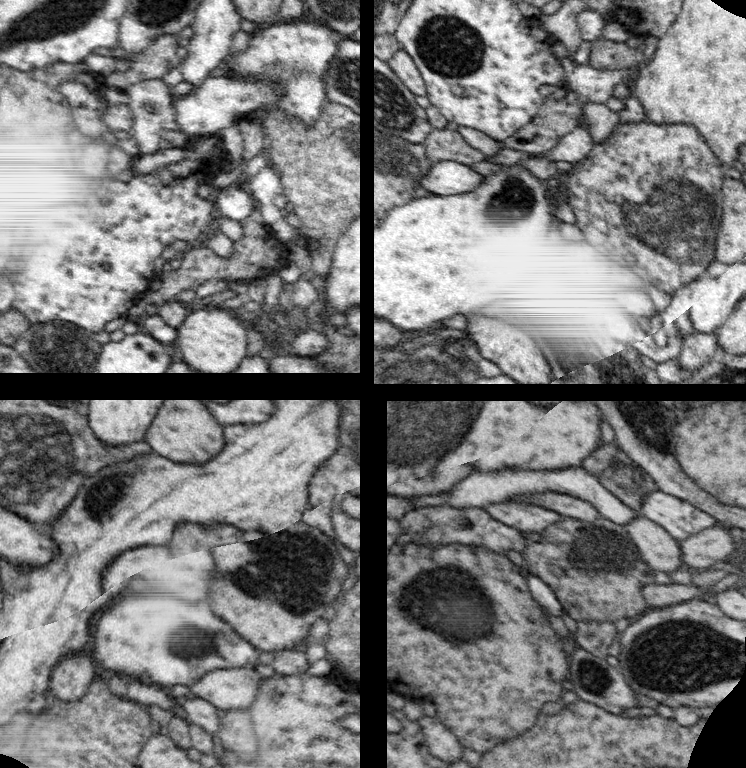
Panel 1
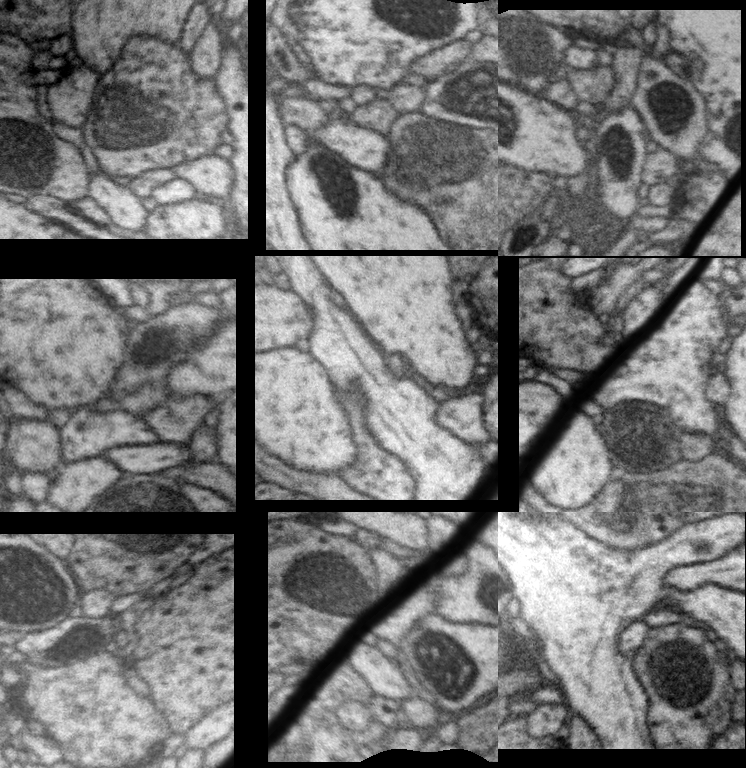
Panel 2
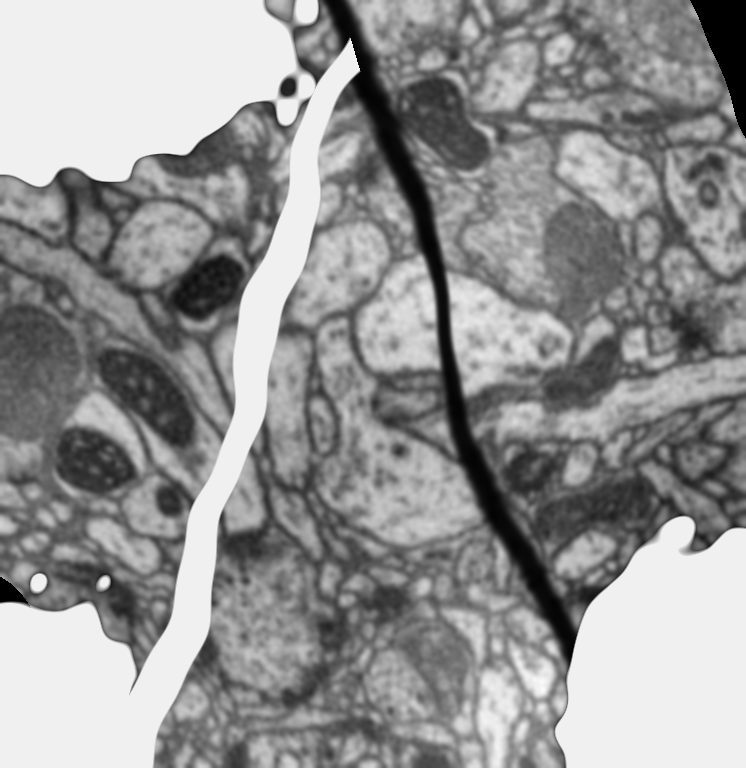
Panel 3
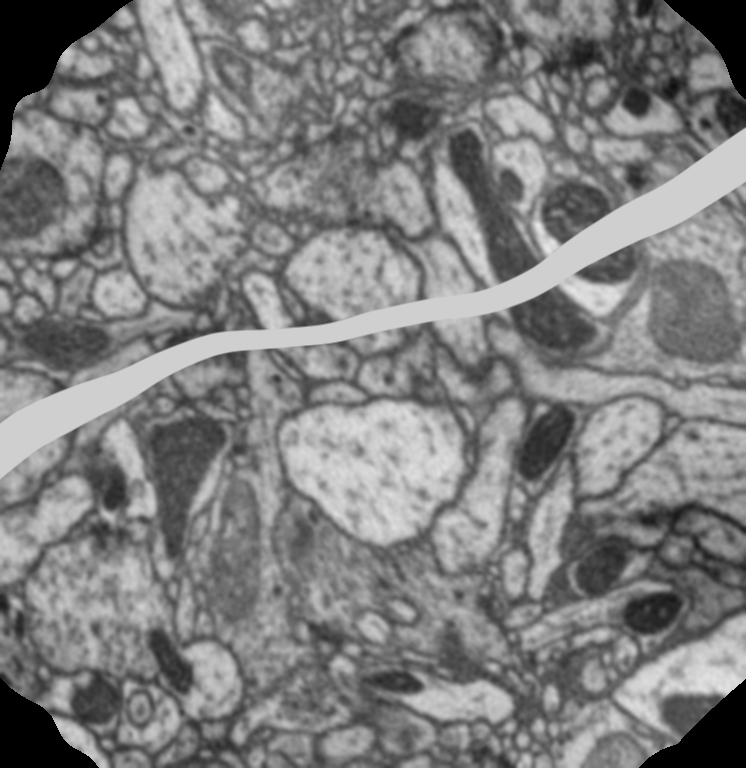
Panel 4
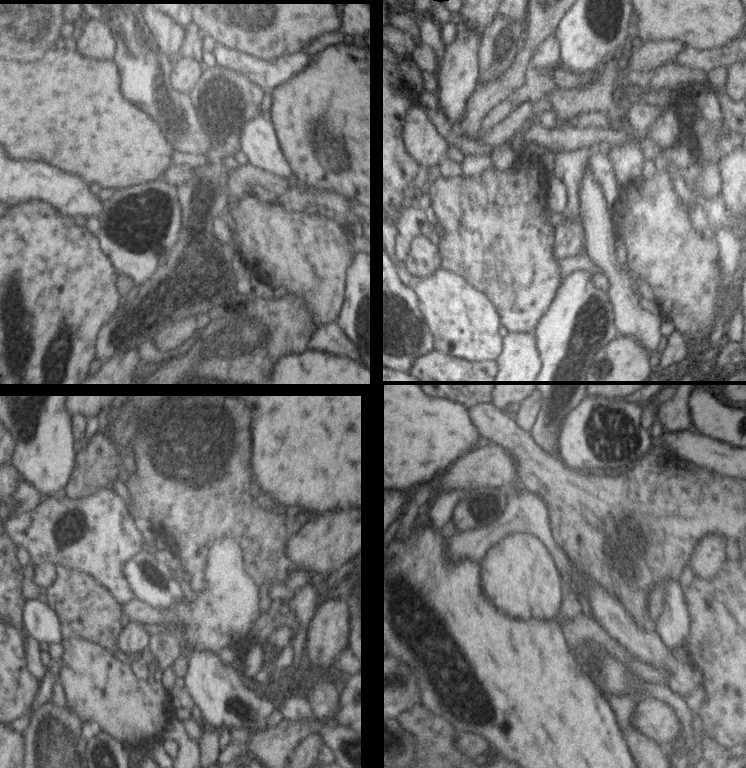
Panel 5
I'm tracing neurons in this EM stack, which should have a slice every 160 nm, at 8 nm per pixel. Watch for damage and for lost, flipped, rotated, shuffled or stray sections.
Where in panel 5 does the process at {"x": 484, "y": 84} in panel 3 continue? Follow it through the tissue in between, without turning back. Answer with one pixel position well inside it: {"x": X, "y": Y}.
{"x": 223, "y": 615}

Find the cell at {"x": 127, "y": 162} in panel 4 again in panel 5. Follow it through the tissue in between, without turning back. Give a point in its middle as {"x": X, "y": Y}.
{"x": 266, "y": 74}

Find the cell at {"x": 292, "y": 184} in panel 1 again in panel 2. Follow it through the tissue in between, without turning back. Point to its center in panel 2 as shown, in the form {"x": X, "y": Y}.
{"x": 476, "y": 188}

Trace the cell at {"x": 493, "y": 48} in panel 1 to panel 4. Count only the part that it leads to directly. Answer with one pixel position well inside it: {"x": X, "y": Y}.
{"x": 165, "y": 723}

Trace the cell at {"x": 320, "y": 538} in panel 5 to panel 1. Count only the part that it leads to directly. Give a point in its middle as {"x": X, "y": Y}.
{"x": 212, "y": 341}

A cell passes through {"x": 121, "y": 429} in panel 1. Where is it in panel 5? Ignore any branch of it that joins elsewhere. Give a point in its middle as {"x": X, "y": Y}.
{"x": 525, "y": 573}

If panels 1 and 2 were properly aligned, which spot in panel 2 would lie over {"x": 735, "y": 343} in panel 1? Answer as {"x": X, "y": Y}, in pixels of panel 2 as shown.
{"x": 73, "y": 209}

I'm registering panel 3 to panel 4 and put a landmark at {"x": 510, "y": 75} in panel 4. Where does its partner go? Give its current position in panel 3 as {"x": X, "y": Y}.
{"x": 142, "y": 591}

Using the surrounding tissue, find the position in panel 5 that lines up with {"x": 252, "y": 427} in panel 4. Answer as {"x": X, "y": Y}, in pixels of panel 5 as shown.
{"x": 265, "y": 307}

